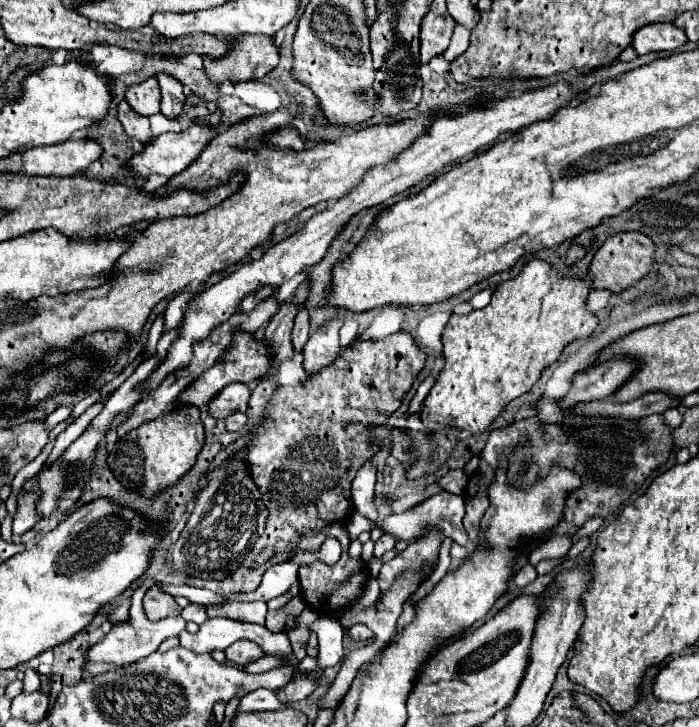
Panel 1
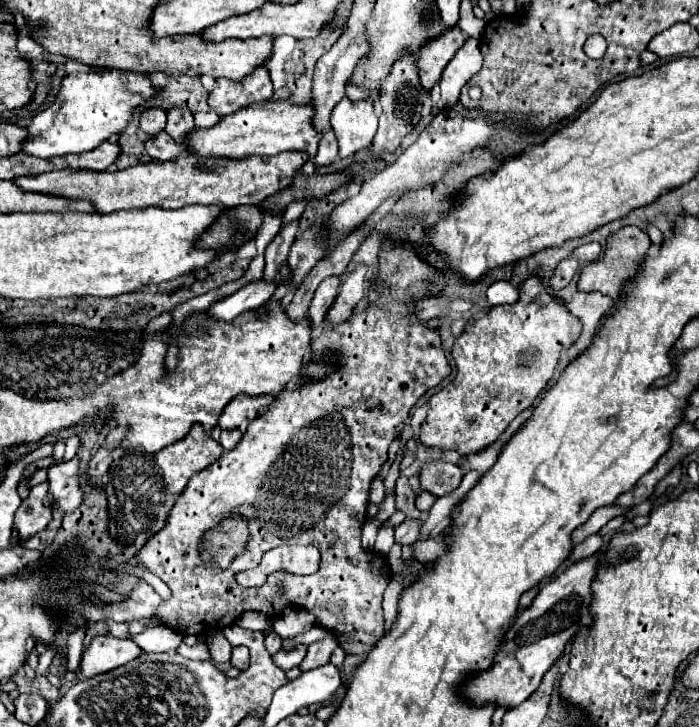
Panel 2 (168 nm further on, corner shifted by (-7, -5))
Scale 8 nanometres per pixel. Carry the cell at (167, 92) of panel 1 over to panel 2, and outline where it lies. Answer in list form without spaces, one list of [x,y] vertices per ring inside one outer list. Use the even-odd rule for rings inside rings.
[[[171,109],[167,111],[167,127],[165,131],[175,139],[175,141],[183,141],[187,137],[187,133],[191,133],[195,129],[195,121],[189,109]]]

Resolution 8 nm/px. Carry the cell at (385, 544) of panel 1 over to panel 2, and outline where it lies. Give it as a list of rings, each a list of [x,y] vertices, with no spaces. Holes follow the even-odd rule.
[[[405,519],[401,525],[395,527],[395,541],[401,545],[413,545],[419,539],[419,519]]]

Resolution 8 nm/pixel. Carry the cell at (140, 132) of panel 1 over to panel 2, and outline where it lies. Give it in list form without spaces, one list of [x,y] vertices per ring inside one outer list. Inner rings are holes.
[[[161,131],[155,139],[147,139],[145,141],[147,153],[151,155],[151,159],[155,161],[171,161],[175,157],[179,157],[181,153],[185,153],[185,143],[177,143],[173,141],[165,131]]]

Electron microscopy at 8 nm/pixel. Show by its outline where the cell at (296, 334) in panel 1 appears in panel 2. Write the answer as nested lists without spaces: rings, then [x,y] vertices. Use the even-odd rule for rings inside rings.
[[[327,277],[319,283],[315,295],[313,295],[313,301],[311,301],[311,307],[307,311],[307,317],[311,319],[313,325],[317,323],[323,323],[323,317],[327,315],[329,307],[333,305],[337,293],[339,293],[339,285],[341,285],[341,277]]]

